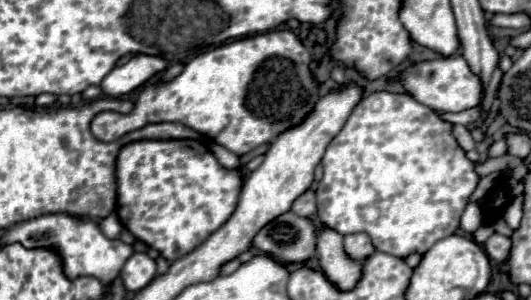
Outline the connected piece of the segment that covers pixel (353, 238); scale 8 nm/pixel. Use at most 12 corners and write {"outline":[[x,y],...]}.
{"outline":[[368,234],[344,236],[344,250],[354,260],[374,254]]}

